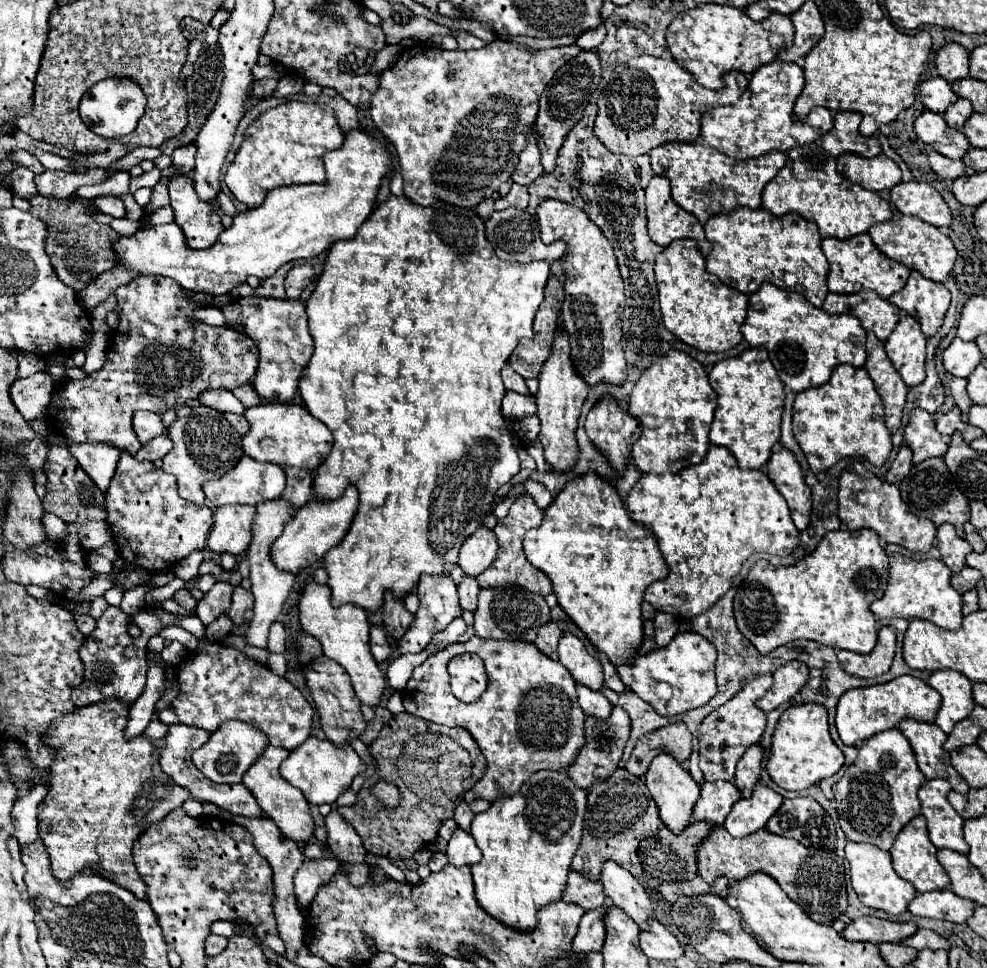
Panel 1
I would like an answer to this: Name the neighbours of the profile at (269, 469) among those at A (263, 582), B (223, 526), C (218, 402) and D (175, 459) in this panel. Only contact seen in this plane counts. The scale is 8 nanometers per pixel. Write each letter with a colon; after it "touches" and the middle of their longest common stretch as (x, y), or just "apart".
A: touches (268, 500)
B: touches (237, 503)
C: apart
D: touches (220, 477)

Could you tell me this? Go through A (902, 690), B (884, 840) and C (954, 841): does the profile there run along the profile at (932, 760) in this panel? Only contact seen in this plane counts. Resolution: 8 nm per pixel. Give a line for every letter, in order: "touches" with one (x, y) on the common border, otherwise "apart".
A: touches (915, 719)
B: touches (912, 752)
C: touches (942, 778)

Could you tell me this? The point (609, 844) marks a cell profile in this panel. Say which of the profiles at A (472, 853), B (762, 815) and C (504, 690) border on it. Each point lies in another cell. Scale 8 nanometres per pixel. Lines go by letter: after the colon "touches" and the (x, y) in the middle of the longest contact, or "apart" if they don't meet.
A: apart
B: apart
C: apart

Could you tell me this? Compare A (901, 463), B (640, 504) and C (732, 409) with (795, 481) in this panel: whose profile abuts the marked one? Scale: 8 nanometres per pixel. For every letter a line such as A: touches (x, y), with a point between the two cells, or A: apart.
A: apart
B: touches (784, 499)
C: touches (768, 461)

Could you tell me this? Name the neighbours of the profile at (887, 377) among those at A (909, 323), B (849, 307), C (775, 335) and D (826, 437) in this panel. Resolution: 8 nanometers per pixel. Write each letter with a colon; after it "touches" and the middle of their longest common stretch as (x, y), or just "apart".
A: touches (894, 365)
B: touches (876, 335)
C: touches (864, 349)
D: touches (880, 398)

